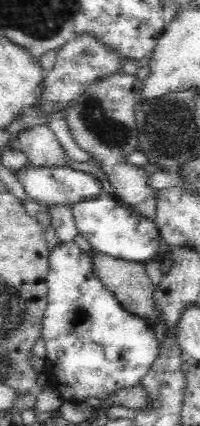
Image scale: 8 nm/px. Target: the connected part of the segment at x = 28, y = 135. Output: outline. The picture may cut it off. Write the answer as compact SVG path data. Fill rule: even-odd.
M39 125L21 130L17 135L20 151L27 157L27 164L37 167L67 166L68 156L48 126Z

